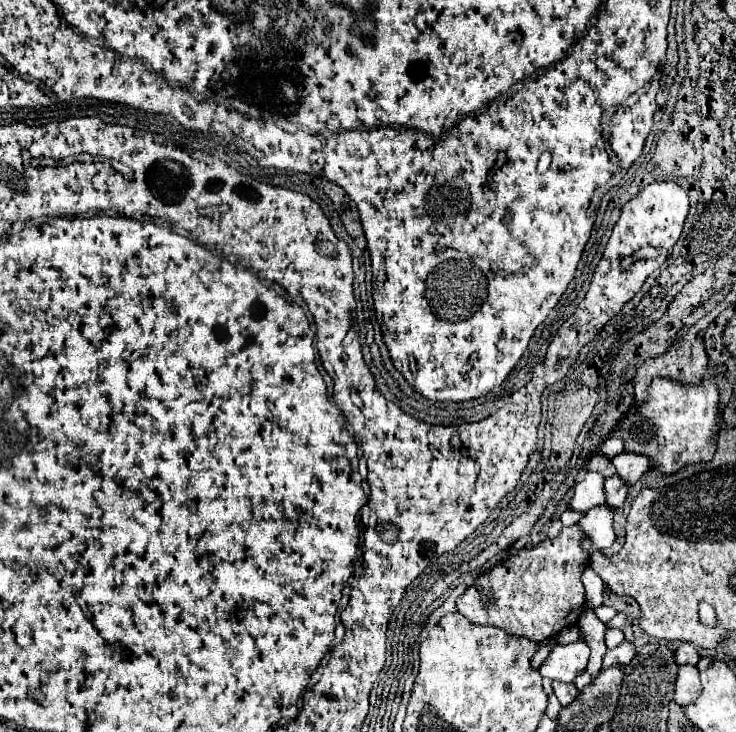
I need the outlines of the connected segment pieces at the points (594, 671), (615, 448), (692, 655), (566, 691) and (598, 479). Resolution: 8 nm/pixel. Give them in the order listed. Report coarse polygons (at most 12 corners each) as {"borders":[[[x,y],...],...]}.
{"borders":[[[584,609],[578,627],[588,637],[590,661],[586,671],[596,677],[606,653],[606,625]],[[608,437],[600,451],[612,459],[624,451],[620,437]],[[682,643],[674,657],[678,665],[698,665],[700,653],[692,643]],[[554,681],[554,695],[568,707],[578,689],[574,683]],[[586,471],[570,509],[586,513],[606,501],[604,475]]]}

